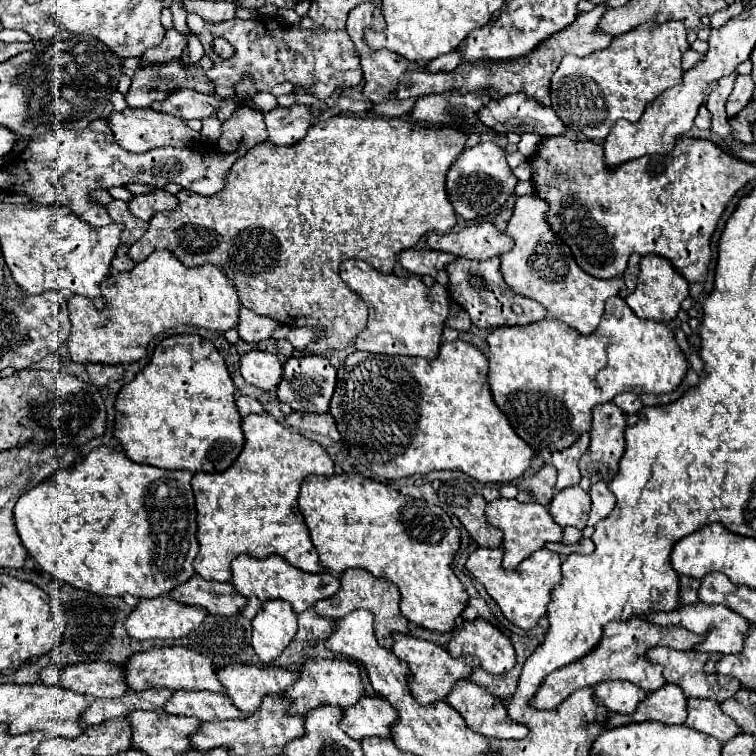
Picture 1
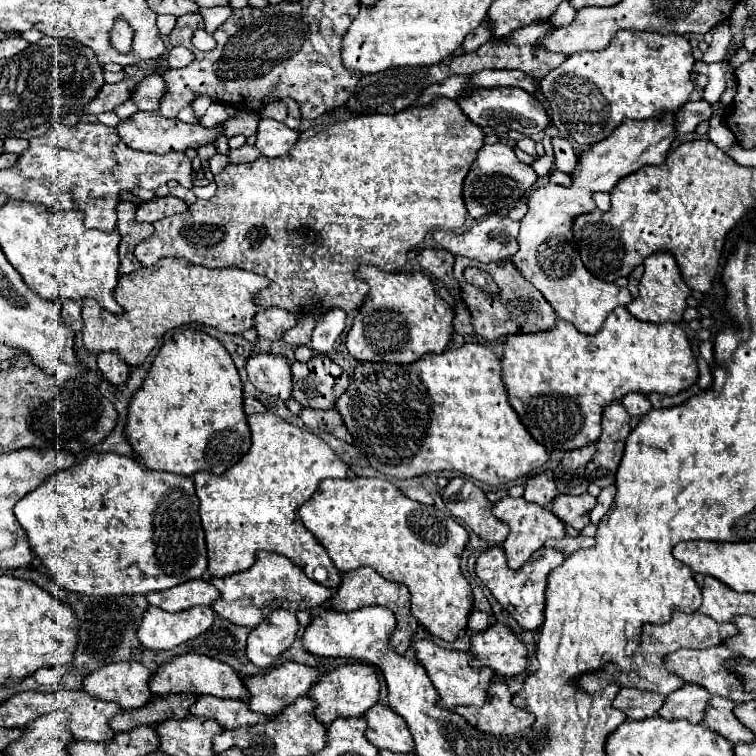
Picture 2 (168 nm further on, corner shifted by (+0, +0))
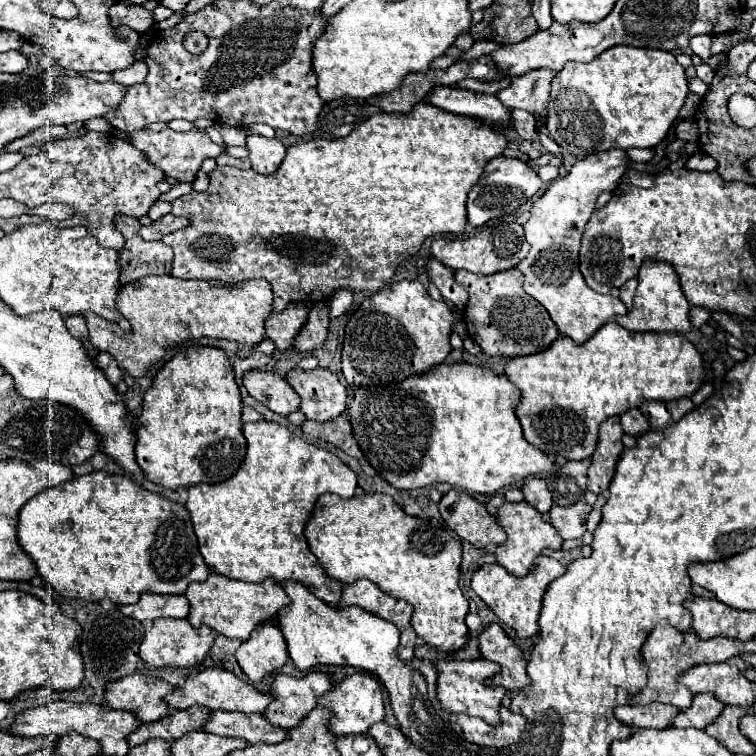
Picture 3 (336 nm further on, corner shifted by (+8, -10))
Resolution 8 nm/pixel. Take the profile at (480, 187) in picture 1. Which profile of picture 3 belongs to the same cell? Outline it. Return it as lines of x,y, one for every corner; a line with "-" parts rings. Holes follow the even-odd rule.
500,155
498,159
492,159
486,165
482,179
474,185
474,189
468,195
468,223
472,227
480,227
490,219
510,215
518,207
522,207
528,199
538,195
542,187
544,187
544,181
536,175
536,171
528,163

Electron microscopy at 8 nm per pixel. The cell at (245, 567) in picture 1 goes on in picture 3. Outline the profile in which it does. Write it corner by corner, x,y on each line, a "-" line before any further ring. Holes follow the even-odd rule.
210,573
204,583
192,583
184,595
190,603
190,613
186,619
190,621
192,627
208,625
216,633
240,641
246,641
258,623
274,619
278,609
290,603
288,595
276,581
248,583
248,581
224,579
224,575
216,575
216,573

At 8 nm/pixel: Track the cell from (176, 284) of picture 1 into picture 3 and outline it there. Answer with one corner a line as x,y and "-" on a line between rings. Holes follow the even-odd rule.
152,275
120,287
116,305
130,321
132,331
126,333
112,321
88,311
84,317
90,331
90,341
96,349
114,355
124,373
144,377
150,367
166,355
168,347
188,337
214,337
246,345
260,343
266,337
264,321
274,309
274,295
265,279
222,285
214,281
184,281
172,275

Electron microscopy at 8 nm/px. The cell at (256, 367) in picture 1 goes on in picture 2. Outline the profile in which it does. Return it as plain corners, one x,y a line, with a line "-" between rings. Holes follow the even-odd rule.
258,353
252,355
246,363
248,379
252,385
268,395
274,395
282,401
292,395
292,373
290,363
284,355
276,353

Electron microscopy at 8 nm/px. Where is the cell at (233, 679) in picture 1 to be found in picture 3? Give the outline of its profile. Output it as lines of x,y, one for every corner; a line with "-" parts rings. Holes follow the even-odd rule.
312,671
300,679
290,675
276,675
272,683
272,693
276,699
266,709
264,717
270,719
272,725
294,729
318,705
318,699
330,689
332,681
322,671

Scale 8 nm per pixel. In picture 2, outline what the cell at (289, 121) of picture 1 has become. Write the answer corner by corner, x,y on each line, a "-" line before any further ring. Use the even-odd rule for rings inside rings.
260,119
256,137
258,137
256,147
260,149
262,155
282,157
296,145
296,141
300,139
300,131
290,129
274,119

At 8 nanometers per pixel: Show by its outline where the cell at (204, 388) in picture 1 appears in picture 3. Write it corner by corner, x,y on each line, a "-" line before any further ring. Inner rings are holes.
188,347
186,353
174,355
156,375
152,387
144,395
142,413
136,421
136,461
146,479
166,487
190,487
198,483
220,483
234,475
246,455
246,439
242,435
242,399
234,381
234,369
226,353
218,347

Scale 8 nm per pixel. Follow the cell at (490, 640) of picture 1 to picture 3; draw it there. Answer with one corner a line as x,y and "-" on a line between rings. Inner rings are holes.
492,623
486,631
482,631
478,641
482,657
500,665
500,673
490,683
496,683
508,691
520,691
530,683
530,679
526,679
526,659
522,649
498,623

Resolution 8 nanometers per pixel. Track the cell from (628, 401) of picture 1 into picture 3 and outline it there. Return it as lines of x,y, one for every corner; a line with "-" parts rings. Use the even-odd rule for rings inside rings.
630,409
626,413
620,415
620,421
622,421
622,429
624,433
632,435
632,437
638,437
638,435
644,435
650,425
648,425
648,419
638,411
638,409

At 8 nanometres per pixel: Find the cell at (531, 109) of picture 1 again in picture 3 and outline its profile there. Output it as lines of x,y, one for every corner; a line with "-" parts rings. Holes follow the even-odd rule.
440,85
434,87
426,101
434,107
440,107
450,113
468,115
468,117
480,117
486,123
492,125
506,125
510,119
510,109
500,103
494,95
468,91
454,85

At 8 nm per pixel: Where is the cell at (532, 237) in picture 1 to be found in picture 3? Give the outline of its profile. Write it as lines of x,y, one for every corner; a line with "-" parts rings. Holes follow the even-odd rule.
610,149
576,161
568,175
556,179
546,193
534,201
530,211
532,217
524,223
530,253
516,265
516,269
524,271
524,291
546,307
558,325
560,335
574,339
578,345
584,345
602,325
628,311
620,299
592,291
578,269
580,239
594,211
596,199
600,193
616,189
620,177
628,169
628,163
626,153
620,149

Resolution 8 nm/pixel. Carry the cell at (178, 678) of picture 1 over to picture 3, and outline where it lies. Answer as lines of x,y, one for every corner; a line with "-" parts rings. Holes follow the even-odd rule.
222,667
204,669
200,673
192,673
184,687
178,687
172,695
166,697
166,703
174,709
188,709
192,705
202,705
212,711
240,711
240,713
264,713
266,707
274,701
272,693
260,693
250,683
238,679
232,671
226,671

